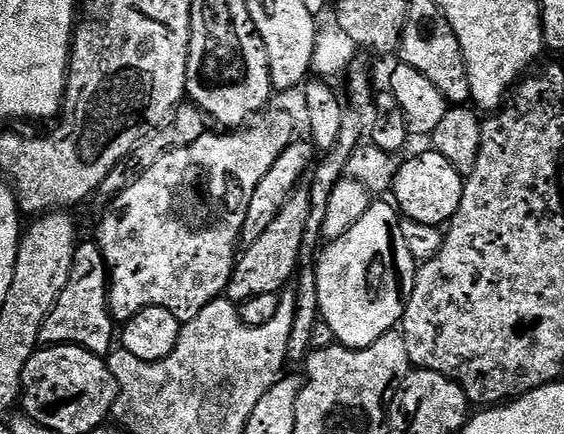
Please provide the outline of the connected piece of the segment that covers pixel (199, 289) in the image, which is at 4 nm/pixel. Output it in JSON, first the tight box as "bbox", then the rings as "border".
{"bbox":[95,109,295,324],"border":[[[266,109],[260,116],[240,128],[233,128],[228,132],[217,132],[221,134],[206,132],[203,136],[199,136],[199,140],[195,140],[195,144],[187,144],[187,148],[175,148],[171,152],[167,152],[152,168],[143,172],[143,176],[139,176],[139,180],[135,180],[135,184],[131,184],[122,194],[117,195],[106,205],[109,207],[106,208],[105,215],[102,216],[101,223],[97,226],[95,241],[105,258],[105,266],[109,269],[109,314],[114,323],[127,323],[131,320],[131,316],[135,316],[148,306],[162,306],[184,324],[195,320],[195,316],[199,316],[199,312],[203,312],[203,308],[207,308],[207,304],[216,302],[224,295],[239,257],[239,239],[243,220],[247,216],[247,204],[251,204],[251,196],[255,193],[255,188],[259,188],[259,180],[263,180],[263,176],[267,176],[267,172],[271,172],[271,164],[275,164],[275,160],[279,160],[281,153],[295,140],[292,116],[285,110],[273,109]]]}

